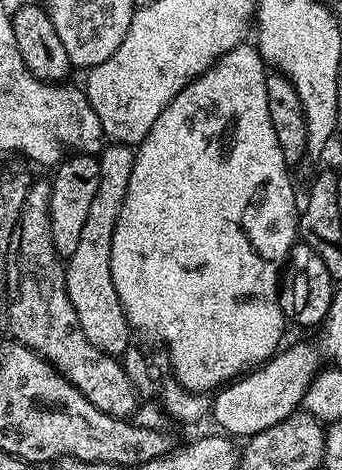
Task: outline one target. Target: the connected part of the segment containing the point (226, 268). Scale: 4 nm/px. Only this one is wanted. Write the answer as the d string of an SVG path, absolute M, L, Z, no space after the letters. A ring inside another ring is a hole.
M246 42L220 56L203 75L195 77L167 105L163 114L155 118L145 141L136 145L130 184L140 185L141 188L127 188L119 218L115 222L115 234L111 238L111 278L118 289L119 302L129 319L130 329L150 332L162 340L160 343L169 354L172 375L187 392L212 393L264 364L282 347L281 335L287 329L287 321L281 312L277 294L283 258L289 255L290 248L299 236L299 196L293 193L293 184L289 181L290 169L283 158L283 150L279 150L279 138L275 138L275 129L271 126L271 114L267 110L266 75L267 65L261 59L260 52L252 43Z

